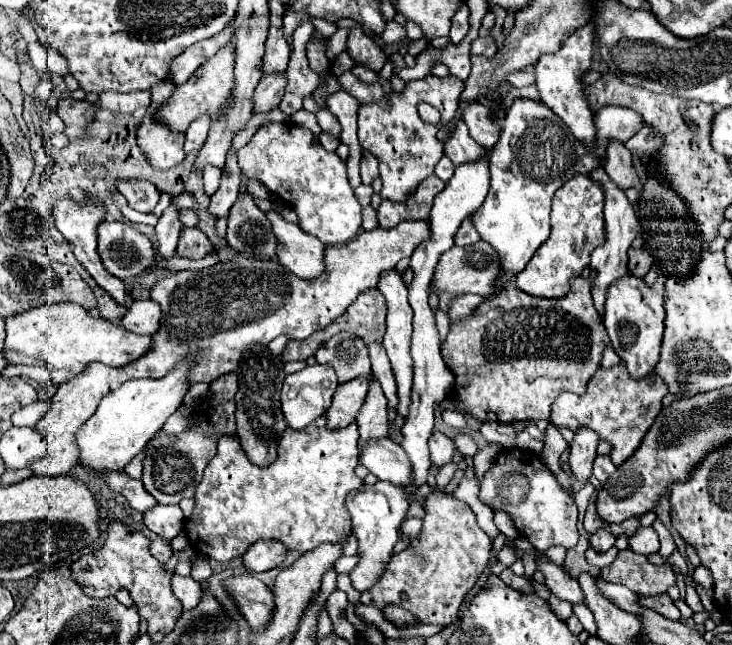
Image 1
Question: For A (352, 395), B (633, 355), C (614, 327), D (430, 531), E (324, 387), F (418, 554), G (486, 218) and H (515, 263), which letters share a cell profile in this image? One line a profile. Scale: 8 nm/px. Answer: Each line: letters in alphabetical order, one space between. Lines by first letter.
A
B C
D F
E
G H

